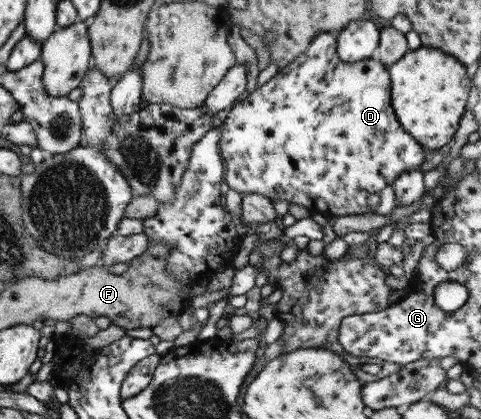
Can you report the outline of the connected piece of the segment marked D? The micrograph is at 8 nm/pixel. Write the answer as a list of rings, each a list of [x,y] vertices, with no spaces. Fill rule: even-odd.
[[[318,33],[310,39],[306,50],[302,54],[278,70],[277,74],[274,74],[268,82],[256,87],[226,114],[220,125],[218,150],[224,163],[223,180],[229,188],[242,195],[250,193],[262,194],[262,196],[268,197],[271,202],[286,200],[288,204],[302,206],[312,214],[321,213],[324,217],[336,218],[338,216],[372,213],[372,206],[368,206],[368,202],[365,201],[368,196],[378,194],[382,188],[392,184],[398,174],[402,174],[406,170],[420,169],[420,164],[422,164],[427,152],[424,152],[423,146],[416,142],[397,121],[390,104],[390,82],[387,68],[374,57],[358,60],[359,62],[354,63],[341,62],[342,60],[338,58],[335,51],[335,42],[334,33]]]

